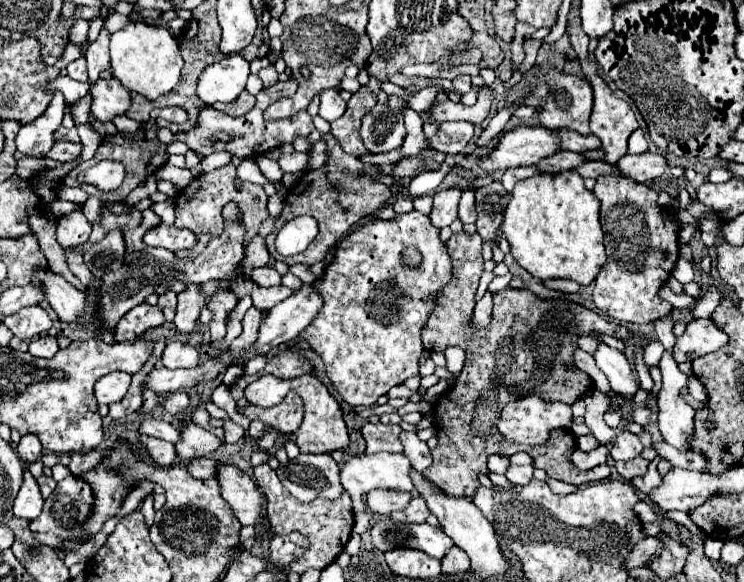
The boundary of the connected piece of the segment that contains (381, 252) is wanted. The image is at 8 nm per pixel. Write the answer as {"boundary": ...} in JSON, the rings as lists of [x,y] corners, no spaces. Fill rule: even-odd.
{"boundary":[[[417,210],[397,214],[393,220],[369,220],[339,240],[331,264],[325,268],[323,276],[315,280],[315,288],[323,294],[323,308],[299,336],[305,338],[307,344],[321,356],[329,380],[349,406],[369,408],[393,386],[399,386],[409,376],[419,374],[419,356],[423,352],[421,328],[435,306],[435,294],[449,280],[451,258],[445,242],[441,242],[439,230],[429,222],[429,216]],[[405,246],[417,246],[421,250],[423,262],[419,268],[405,268],[401,264],[401,252]]]}

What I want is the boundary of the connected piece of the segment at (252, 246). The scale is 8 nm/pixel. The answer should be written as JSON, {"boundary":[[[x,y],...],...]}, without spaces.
{"boundary":[[[255,236],[253,240],[247,242],[247,248],[245,248],[245,258],[243,262],[239,264],[237,268],[237,274],[239,276],[245,276],[249,278],[251,272],[255,268],[263,268],[269,264],[269,252],[267,252],[267,246],[265,246],[265,238],[263,236]]]}

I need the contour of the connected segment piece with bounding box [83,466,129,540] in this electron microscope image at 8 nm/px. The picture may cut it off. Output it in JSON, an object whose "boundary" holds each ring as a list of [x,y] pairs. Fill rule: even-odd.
{"boundary":[[[107,466],[87,472],[83,476],[83,480],[89,482],[89,486],[93,488],[93,494],[95,494],[93,514],[85,524],[85,538],[83,540],[87,540],[101,530],[101,526],[107,518],[111,518],[119,512],[119,508],[123,504],[123,496],[127,496],[129,488],[125,488],[123,478]]]}

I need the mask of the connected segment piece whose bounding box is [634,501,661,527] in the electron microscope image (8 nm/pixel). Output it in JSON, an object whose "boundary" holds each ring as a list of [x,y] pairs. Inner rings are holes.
{"boundary":[[[644,501],[638,502],[634,506],[634,511],[643,523],[652,523],[661,527],[659,516],[654,512],[653,506],[647,504]]]}

